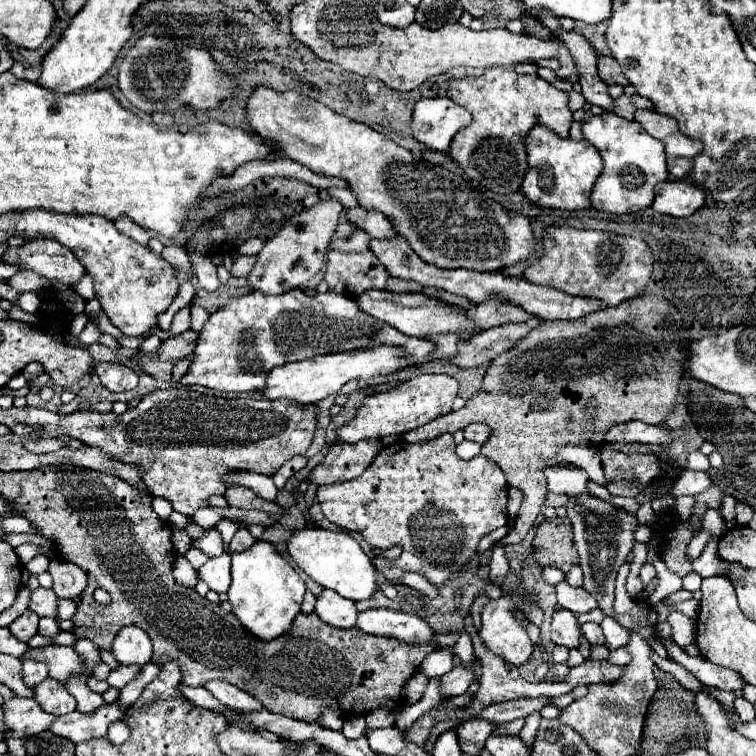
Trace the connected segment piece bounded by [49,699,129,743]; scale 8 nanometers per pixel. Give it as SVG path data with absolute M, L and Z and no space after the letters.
M119 699L115 703L105 703L101 709L83 715L83 713L67 713L57 717L53 725L49 725L49 731L53 731L59 737L65 737L73 743L81 743L107 734L109 723L122 721L129 713L129 705L123 705Z

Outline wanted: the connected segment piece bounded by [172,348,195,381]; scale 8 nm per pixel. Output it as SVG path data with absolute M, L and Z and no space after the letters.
M195 348L187 357L179 359L175 363L172 373L174 381L179 381L179 379L188 371L189 365L191 364L191 361L193 361L194 357L195 357Z

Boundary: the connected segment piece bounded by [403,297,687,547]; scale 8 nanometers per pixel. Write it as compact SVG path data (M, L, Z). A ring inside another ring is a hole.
M637 297L637 299L627 299L623 301L621 305L617 307L607 307L607 309L601 309L601 311L595 311L595 313L589 313L581 319L575 319L575 321L543 321L537 329L533 329L529 335L525 335L521 341L515 343L513 349L509 349L507 353L501 353L497 359L493 359L489 363L489 369L485 373L485 379L483 379L483 385L481 389L467 401L467 405L459 411L453 411L449 415L441 415L425 425L421 425L421 429L415 429L415 431L409 431L403 435L405 441L409 443L415 443L415 441L429 441L429 439L435 439L443 433L455 433L457 429L463 429L471 423L485 423L493 429L489 441L481 447L481 455L487 457L489 461L497 463L501 467L501 471L505 473L505 479L507 479L507 485L509 487L517 487L523 491L523 503L521 503L521 509L519 509L519 515L511 527L511 531L493 543L495 545L507 545L507 543L521 543L523 537L529 533L529 529L535 525L537 521L537 515L541 511L541 505L545 501L545 495L547 495L547 481L545 481L545 475L543 475L543 469L547 467L547 461L549 457L559 449L559 447L565 447L565 445L579 445L579 447L603 447L603 437L605 437L605 431L609 431L613 425L617 423L625 423L629 419L643 419L643 423L649 423L649 425L659 425L665 421L665 417L671 413L673 409L673 401L675 401L675 395L679 391L679 381L683 379L683 371L681 371L681 361L683 361L683 355L685 355L685 347L687 347L687 339L685 339L685 329L681 325L681 315L679 311L665 299L661 297Z

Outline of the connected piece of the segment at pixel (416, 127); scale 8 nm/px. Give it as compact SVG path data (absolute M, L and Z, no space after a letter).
M423 97L413 105L411 135L433 151L447 151L455 133L469 123L469 111L449 97Z

